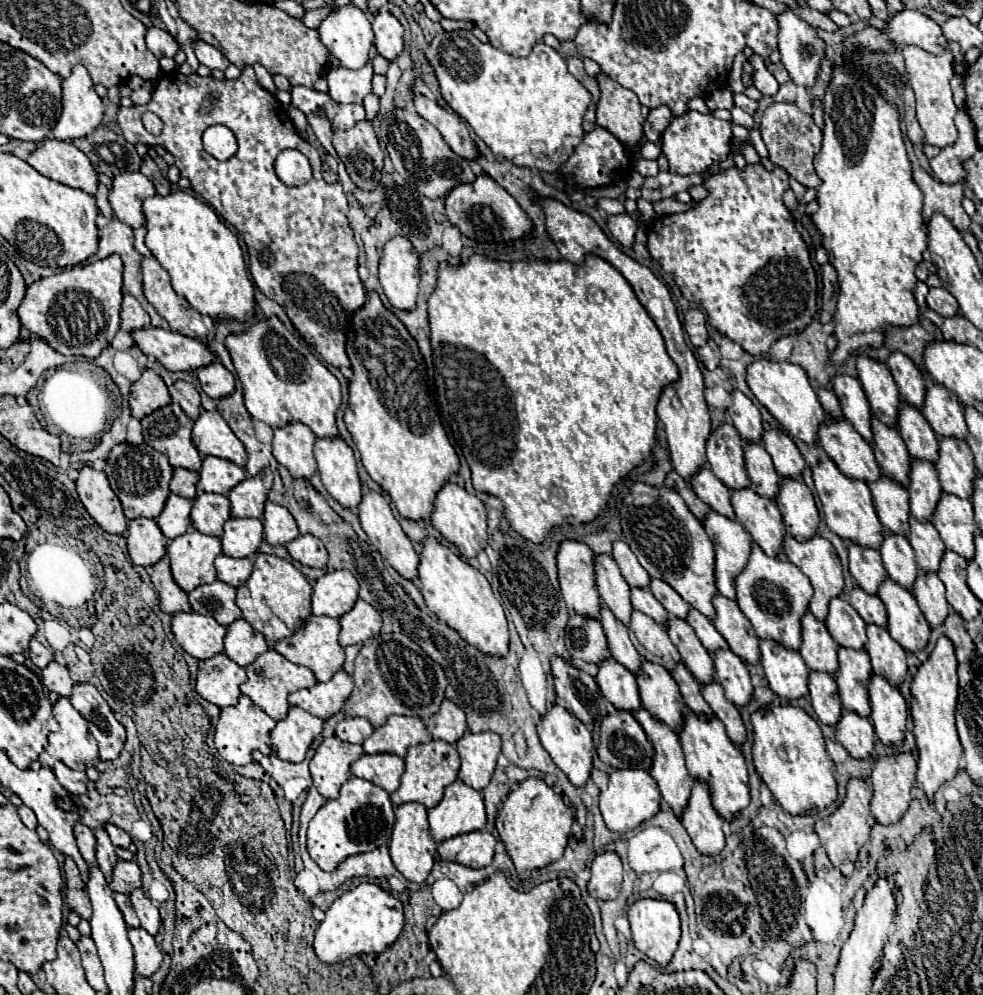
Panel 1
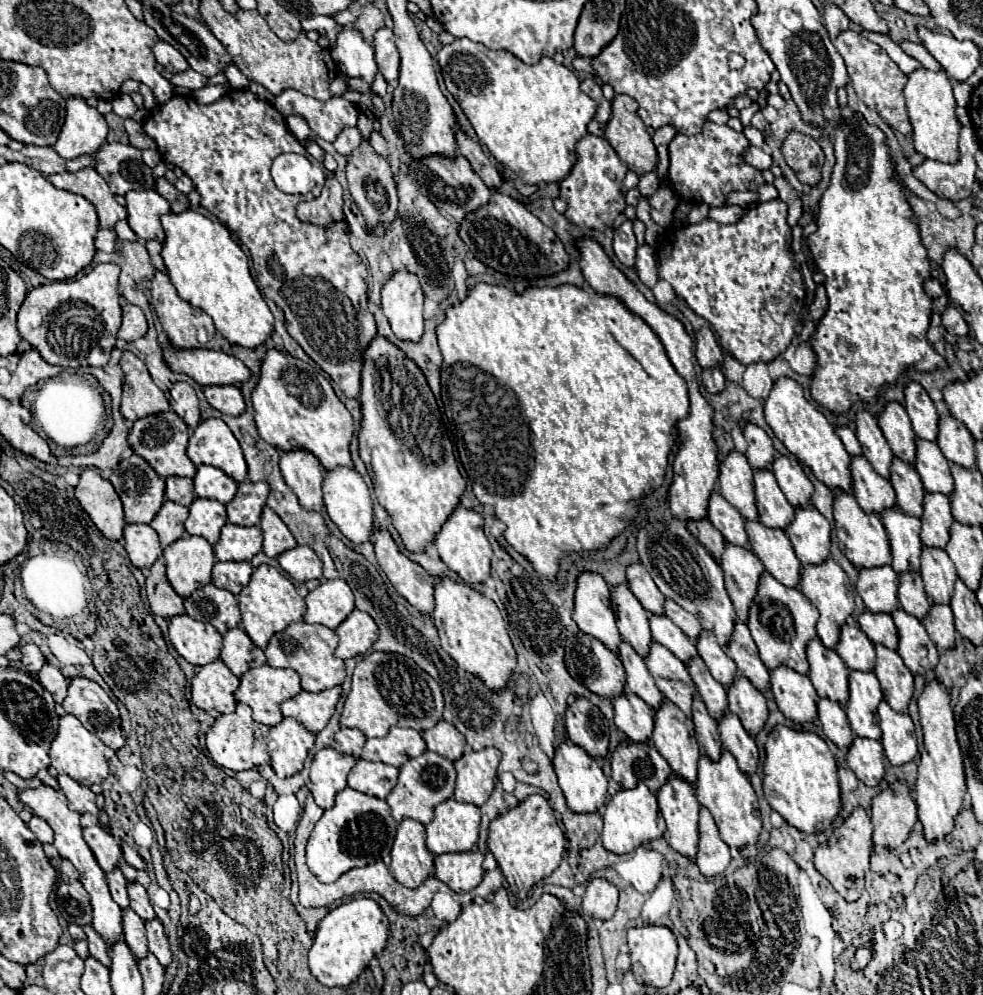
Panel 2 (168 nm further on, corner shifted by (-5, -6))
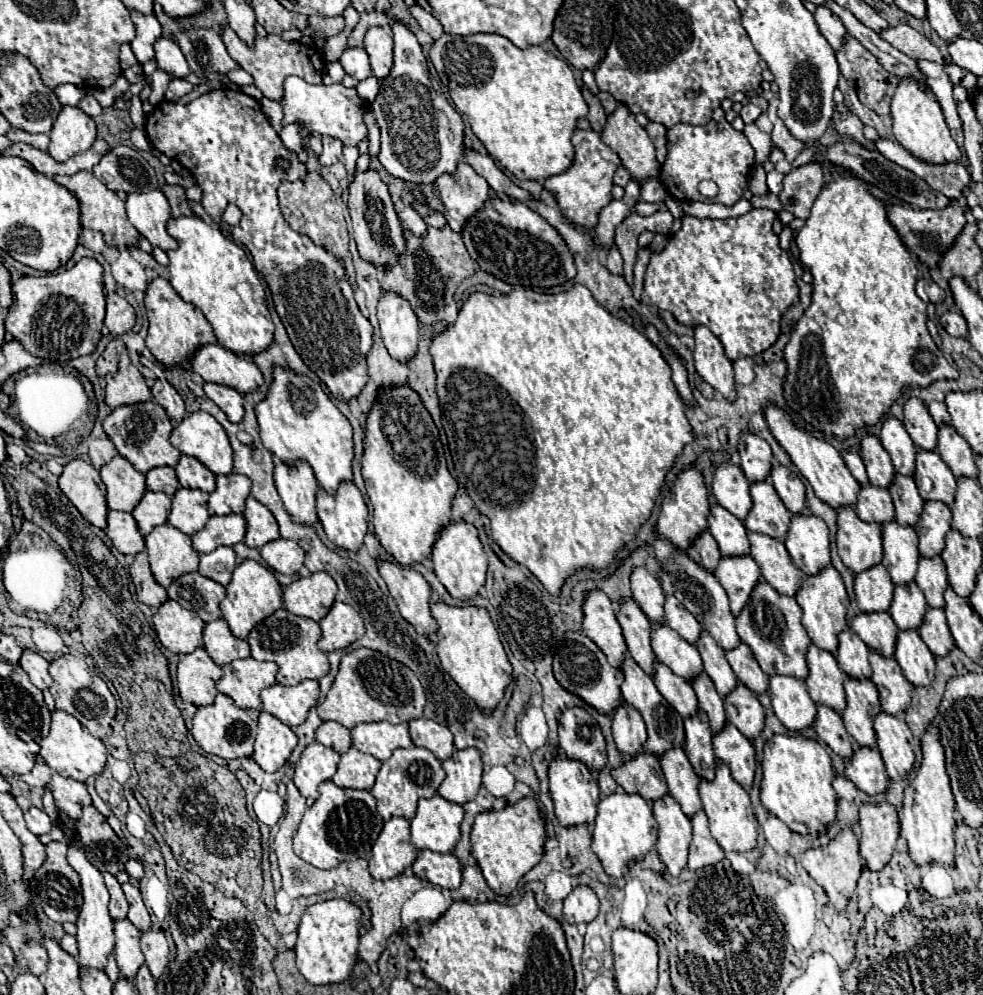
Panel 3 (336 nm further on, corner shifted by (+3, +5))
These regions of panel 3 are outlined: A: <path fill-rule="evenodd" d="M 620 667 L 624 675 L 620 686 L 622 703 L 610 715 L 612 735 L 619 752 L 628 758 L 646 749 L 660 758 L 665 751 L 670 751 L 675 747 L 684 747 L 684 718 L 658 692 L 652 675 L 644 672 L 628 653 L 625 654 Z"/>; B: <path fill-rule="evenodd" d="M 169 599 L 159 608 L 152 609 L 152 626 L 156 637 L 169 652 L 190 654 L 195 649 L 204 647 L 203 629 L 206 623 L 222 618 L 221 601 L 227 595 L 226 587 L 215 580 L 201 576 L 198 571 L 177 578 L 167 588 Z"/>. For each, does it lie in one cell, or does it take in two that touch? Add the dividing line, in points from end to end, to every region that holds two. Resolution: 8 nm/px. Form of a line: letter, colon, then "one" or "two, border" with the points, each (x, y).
A: two, border (622, 701), (630, 703), (644, 721), (647, 735), (643, 743), (644, 748)
B: two, border (169, 599), (174, 599), (182, 607), (192, 609), (205, 623)

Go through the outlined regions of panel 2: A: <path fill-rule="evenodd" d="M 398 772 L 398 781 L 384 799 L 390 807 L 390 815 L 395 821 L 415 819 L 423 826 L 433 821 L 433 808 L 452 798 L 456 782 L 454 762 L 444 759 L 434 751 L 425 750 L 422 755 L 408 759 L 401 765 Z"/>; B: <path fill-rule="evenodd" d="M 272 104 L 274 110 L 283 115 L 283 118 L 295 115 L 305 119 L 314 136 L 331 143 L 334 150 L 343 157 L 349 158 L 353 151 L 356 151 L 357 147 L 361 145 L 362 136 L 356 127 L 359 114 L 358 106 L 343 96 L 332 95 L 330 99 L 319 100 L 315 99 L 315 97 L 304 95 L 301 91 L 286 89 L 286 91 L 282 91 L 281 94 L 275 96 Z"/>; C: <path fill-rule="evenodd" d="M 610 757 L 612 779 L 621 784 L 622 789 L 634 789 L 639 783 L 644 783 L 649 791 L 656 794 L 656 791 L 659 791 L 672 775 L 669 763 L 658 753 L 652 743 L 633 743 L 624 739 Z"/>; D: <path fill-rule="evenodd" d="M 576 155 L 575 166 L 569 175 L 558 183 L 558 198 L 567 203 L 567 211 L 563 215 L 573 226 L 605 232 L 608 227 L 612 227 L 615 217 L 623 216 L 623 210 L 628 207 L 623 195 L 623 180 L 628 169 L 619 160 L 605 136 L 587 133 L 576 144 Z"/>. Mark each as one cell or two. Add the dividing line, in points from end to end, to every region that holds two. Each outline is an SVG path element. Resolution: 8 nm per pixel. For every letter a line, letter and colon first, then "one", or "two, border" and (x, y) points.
A: one
B: two, border (355, 127), (346, 126), (336, 136), (332, 144)
C: one
D: one

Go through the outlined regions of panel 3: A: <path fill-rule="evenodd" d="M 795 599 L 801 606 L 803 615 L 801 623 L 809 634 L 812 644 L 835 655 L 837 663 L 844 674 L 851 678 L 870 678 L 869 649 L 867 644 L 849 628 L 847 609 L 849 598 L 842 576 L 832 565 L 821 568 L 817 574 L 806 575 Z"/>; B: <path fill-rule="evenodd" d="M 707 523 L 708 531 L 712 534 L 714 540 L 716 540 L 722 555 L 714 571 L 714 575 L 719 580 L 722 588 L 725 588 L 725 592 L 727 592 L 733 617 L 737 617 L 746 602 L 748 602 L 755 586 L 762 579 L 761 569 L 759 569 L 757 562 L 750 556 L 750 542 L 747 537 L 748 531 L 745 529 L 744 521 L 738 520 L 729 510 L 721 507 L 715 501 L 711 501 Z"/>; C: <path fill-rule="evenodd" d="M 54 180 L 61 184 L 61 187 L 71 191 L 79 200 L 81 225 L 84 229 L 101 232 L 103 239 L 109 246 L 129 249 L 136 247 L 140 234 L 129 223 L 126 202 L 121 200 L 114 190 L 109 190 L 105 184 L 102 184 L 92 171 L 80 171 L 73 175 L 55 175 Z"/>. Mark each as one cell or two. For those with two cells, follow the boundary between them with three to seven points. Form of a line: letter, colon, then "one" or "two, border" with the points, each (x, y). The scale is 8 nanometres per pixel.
A: two, border (848, 628), (844, 629), (837, 636), (835, 654)
B: two, border (749, 554), (735, 555), (722, 556)
C: one

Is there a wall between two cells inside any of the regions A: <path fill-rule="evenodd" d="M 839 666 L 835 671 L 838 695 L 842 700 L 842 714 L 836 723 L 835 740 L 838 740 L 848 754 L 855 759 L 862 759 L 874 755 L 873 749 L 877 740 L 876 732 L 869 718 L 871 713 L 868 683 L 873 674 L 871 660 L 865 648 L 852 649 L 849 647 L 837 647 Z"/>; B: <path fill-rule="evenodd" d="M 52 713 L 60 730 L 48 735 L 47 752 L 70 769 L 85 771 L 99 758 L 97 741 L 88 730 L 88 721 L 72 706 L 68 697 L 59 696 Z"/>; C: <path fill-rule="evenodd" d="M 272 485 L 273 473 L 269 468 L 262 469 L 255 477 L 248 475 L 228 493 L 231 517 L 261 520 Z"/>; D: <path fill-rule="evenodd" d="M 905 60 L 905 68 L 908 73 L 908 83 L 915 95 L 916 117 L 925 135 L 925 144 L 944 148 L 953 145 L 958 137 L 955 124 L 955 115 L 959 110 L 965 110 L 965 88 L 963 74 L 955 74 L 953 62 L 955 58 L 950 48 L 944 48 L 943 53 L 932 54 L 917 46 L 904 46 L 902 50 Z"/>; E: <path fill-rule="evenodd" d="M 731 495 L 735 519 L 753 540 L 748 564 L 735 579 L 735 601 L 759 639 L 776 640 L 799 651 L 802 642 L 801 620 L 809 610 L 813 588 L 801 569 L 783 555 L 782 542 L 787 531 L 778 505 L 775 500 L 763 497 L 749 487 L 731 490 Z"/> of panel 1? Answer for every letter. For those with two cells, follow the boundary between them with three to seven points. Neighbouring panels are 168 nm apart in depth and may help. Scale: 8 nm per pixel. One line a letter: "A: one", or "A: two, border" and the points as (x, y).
A: two, border (843, 709), (848, 708), (855, 710), (863, 716), (868, 716)
B: one
C: one
D: two, border (954, 73), (950, 79), (950, 89), (952, 100), (958, 110)
E: two, border (753, 543), (755, 542), (770, 555), (778, 553), (782, 555)

